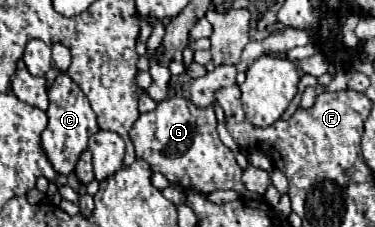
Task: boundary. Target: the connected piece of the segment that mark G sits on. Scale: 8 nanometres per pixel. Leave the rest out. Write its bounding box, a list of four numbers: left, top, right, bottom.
[129,95,245,195]

